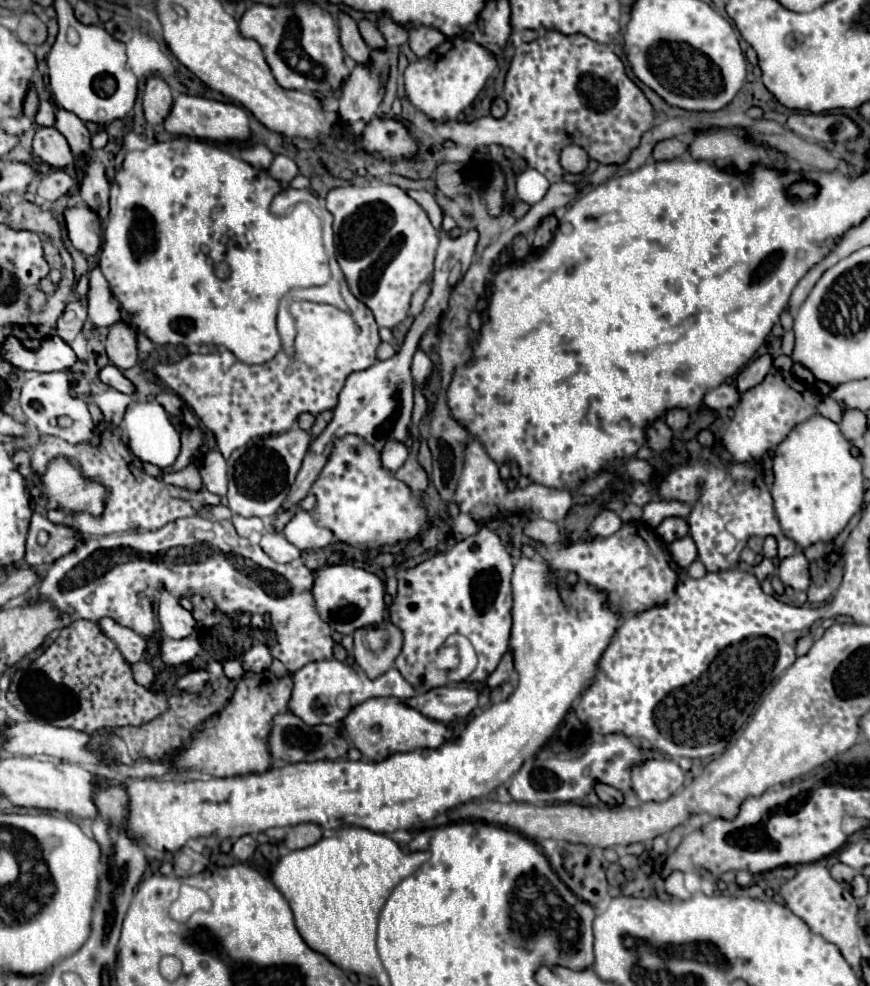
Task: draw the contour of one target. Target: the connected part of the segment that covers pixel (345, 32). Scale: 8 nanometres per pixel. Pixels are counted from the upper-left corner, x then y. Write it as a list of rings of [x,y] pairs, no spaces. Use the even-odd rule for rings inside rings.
[[[348,14],[338,16],[338,26],[340,26],[340,42],[346,52],[346,56],[358,64],[368,64],[370,62],[370,48],[362,40],[356,22]]]

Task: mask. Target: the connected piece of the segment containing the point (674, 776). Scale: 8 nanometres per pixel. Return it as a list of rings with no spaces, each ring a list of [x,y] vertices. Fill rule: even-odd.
[[[648,758],[632,766],[632,794],[642,802],[662,802],[684,786],[684,772],[670,758]]]

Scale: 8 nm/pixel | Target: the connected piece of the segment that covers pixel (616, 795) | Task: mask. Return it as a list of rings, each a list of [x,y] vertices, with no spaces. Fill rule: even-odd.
[[[596,782],[594,784],[594,792],[598,794],[598,798],[610,806],[616,806],[616,804],[622,804],[624,802],[624,796],[620,790],[608,786],[608,784],[602,784],[602,782]]]

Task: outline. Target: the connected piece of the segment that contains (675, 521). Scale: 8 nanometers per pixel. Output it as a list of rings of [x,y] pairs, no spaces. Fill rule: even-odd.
[[[666,518],[654,532],[656,532],[656,536],[660,538],[660,542],[668,546],[668,544],[672,544],[674,540],[686,536],[688,526],[686,526],[686,522],[684,522],[682,518]]]

